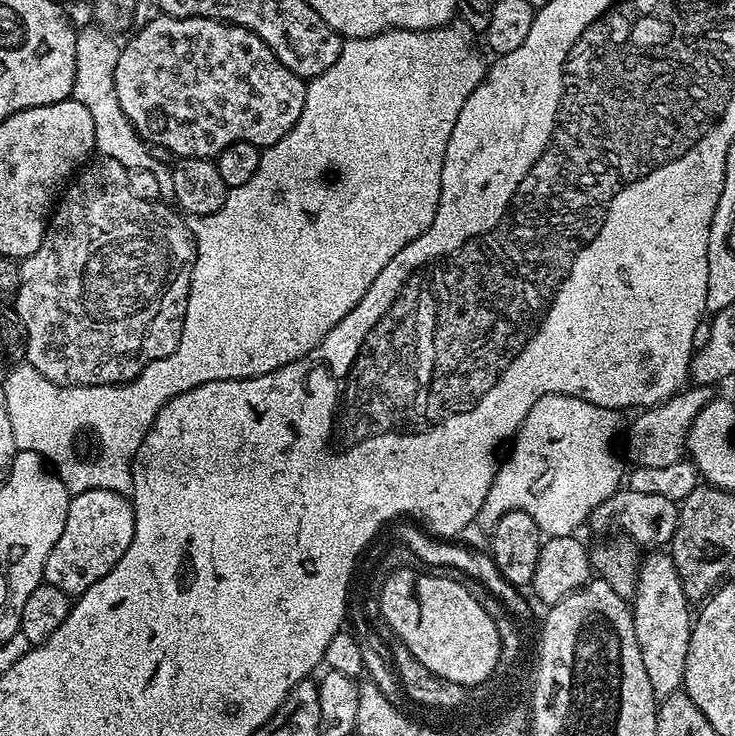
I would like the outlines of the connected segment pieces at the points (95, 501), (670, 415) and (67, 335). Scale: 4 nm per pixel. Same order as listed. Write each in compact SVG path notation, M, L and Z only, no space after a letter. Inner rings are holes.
M86 490L75 493L69 499L66 526L58 542L54 542L54 550L46 558L43 583L58 586L69 598L81 596L94 582L106 578L110 570L114 570L116 563L123 558L130 542L136 533L136 511L132 509L132 501L127 495L111 492L110 490Z
M688 386L662 404L654 404L643 409L640 416L627 429L628 448L636 455L635 463L642 467L671 466L685 459L688 447L688 435L692 423L696 421L701 410L714 398L714 392L708 386Z
M105 158L93 159L65 187L51 213L48 228L44 232L38 250L34 250L34 254L23 257L19 261L20 285L16 291L14 311L20 317L20 326L24 329L27 363L31 364L34 370L38 370L38 374L45 376L50 382L67 388L98 386L99 384L127 384L150 362L174 354L182 338L186 302L192 281L192 267L196 261L196 240L192 236L189 221L175 207L172 208L167 208L164 202L134 198L134 194L130 194L128 185L128 170L122 166L121 162Z

